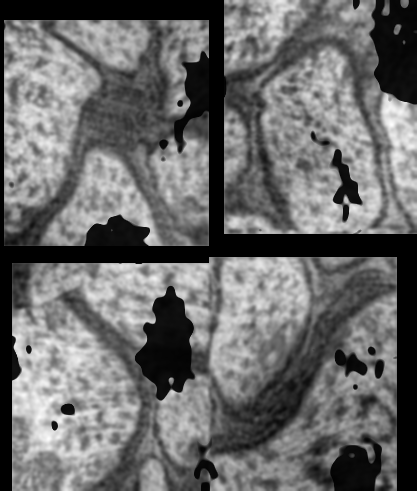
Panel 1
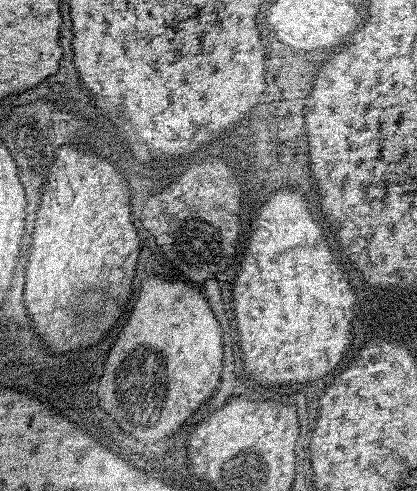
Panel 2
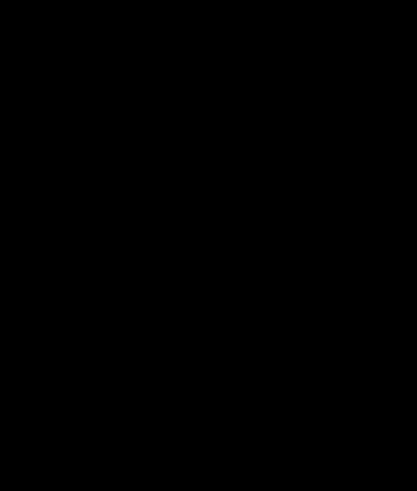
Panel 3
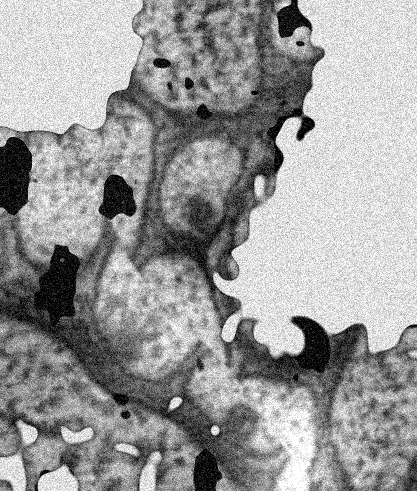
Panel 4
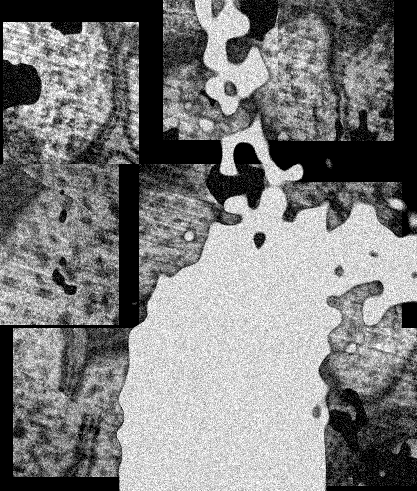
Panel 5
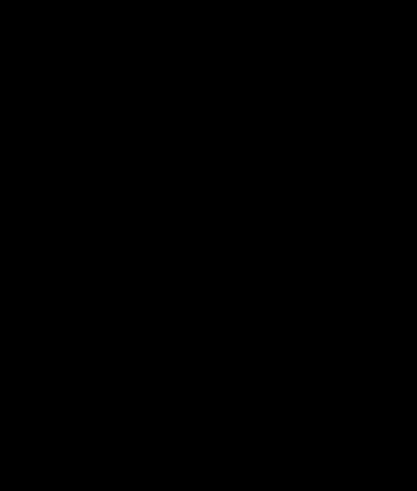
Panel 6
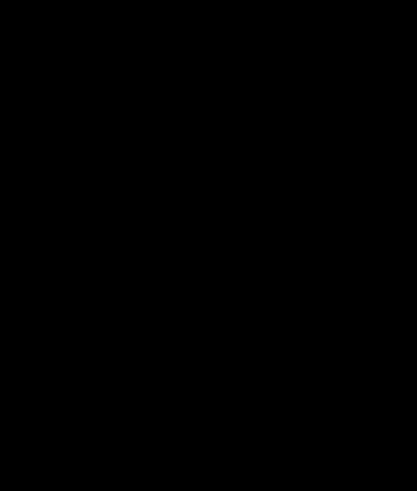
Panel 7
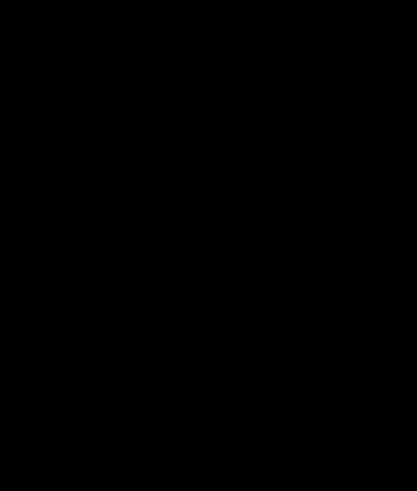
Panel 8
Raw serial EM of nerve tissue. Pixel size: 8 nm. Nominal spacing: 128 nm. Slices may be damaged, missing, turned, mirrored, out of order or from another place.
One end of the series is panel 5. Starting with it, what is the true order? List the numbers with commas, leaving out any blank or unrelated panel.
5, 1, 4, 2

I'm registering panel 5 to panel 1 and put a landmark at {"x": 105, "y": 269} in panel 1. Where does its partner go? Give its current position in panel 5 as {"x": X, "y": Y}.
{"x": 21, "y": 409}

